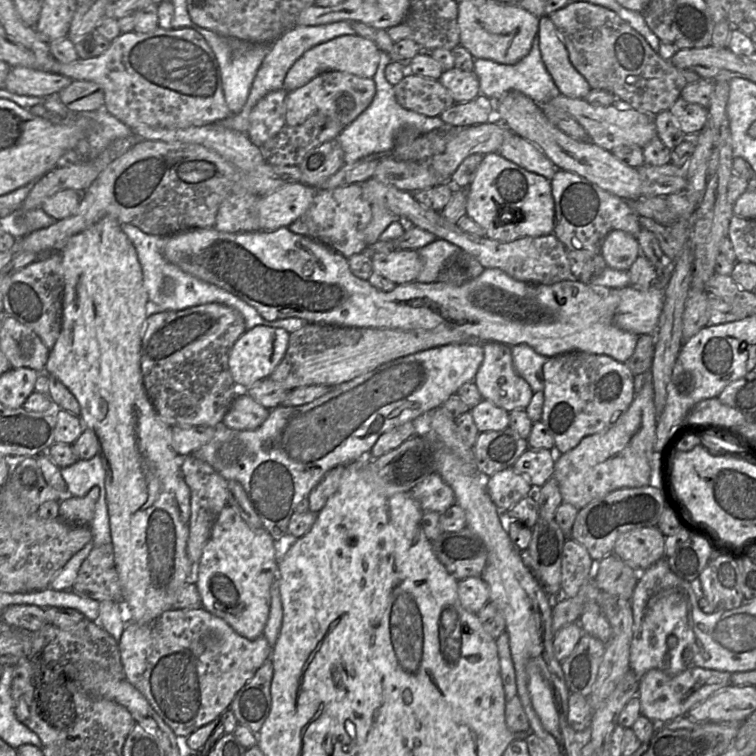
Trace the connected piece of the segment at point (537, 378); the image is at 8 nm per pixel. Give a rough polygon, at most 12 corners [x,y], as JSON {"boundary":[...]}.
{"boundary":[[526,344],[511,346],[515,371],[543,392],[547,358]]}

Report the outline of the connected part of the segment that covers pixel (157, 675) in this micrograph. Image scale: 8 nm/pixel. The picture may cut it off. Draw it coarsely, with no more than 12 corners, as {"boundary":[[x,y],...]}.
{"boundary":[[203,607],[129,623],[125,677],[178,738],[271,656]]}

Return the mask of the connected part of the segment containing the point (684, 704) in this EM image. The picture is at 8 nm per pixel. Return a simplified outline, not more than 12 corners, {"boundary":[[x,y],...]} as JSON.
{"boundary":[[687,666],[646,672],[637,697],[655,724],[731,685],[731,674]]}

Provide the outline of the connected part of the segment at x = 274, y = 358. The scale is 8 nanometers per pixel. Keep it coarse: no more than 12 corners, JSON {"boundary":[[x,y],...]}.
{"boundary":[[255,326],[238,338],[228,366],[239,389],[269,378],[290,333]]}

